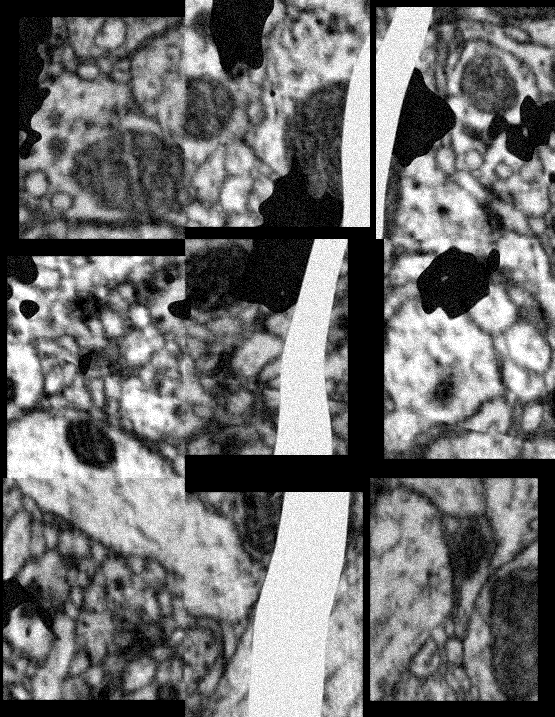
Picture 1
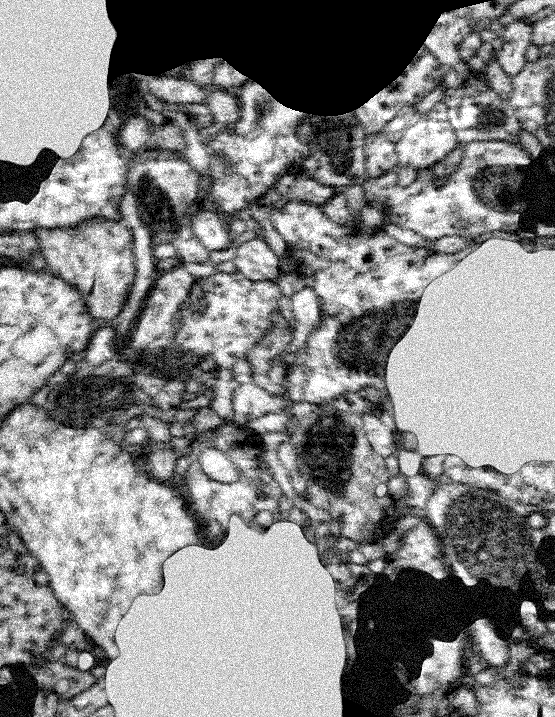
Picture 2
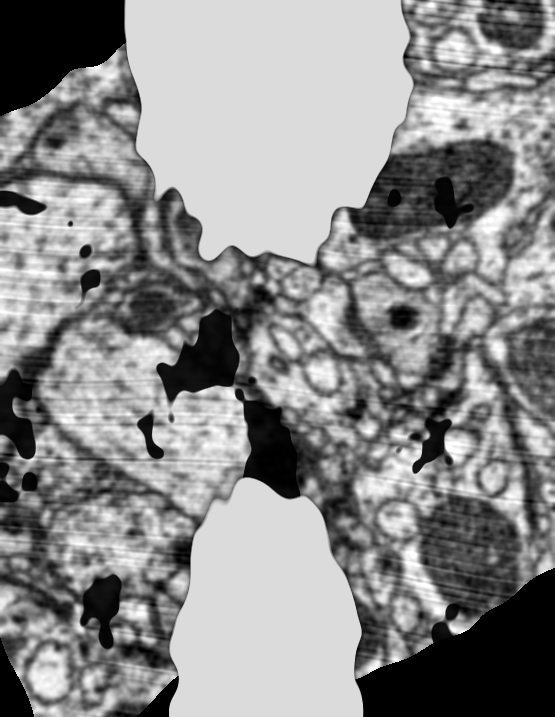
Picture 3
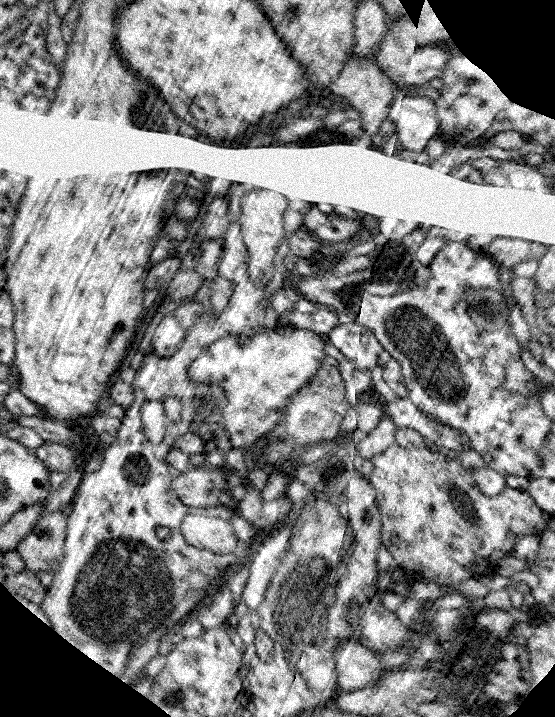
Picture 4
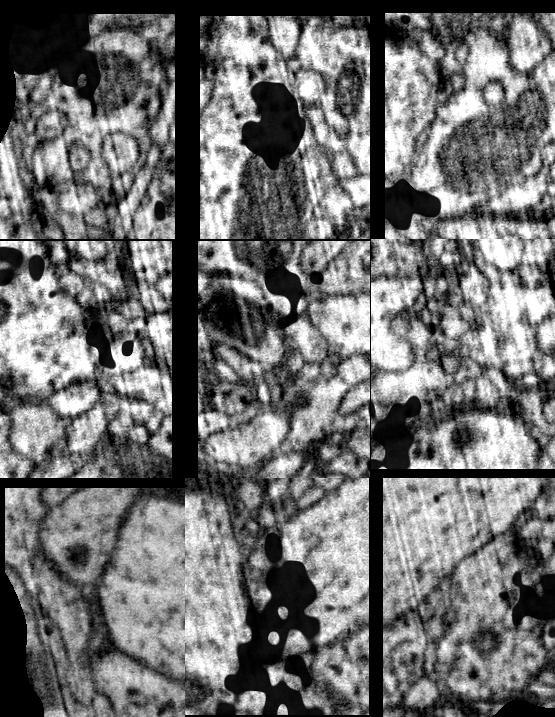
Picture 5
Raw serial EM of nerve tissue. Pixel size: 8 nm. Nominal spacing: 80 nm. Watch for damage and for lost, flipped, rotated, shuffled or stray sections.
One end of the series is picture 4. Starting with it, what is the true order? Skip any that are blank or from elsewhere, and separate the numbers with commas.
4, 5, 3, 2, 1

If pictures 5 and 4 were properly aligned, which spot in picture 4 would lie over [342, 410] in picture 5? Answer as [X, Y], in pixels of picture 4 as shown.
[224, 288]

